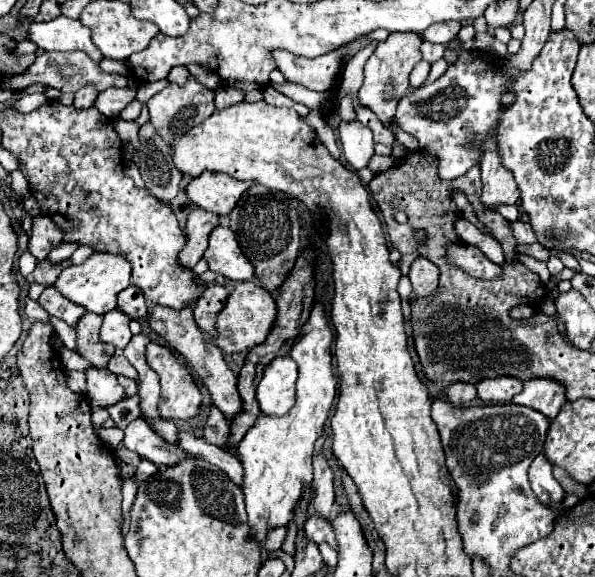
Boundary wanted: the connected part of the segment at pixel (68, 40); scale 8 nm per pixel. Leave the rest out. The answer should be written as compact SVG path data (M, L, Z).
M59 16L49 22L35 22L29 28L29 40L33 40L41 50L57 50L57 52L73 52L81 50L91 56L91 60L101 62L103 54L99 54L97 46L91 42L89 30L79 22L67 16Z

